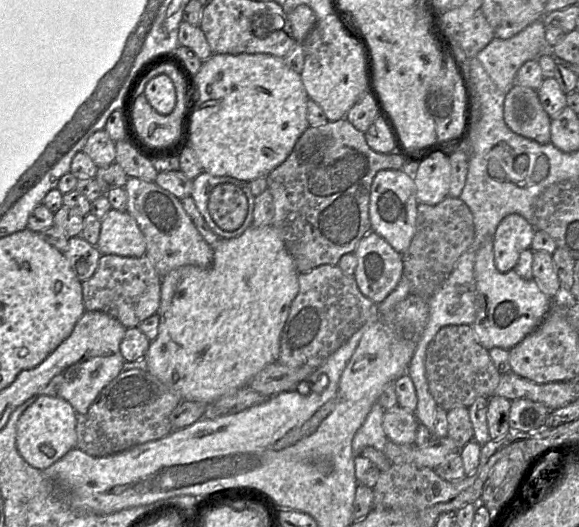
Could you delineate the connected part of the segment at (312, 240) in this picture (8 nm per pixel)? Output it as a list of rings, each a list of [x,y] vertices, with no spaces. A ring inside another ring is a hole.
[[[346,118],[309,126],[296,141],[291,153],[267,176],[267,188],[273,197],[272,226],[280,234],[292,256],[298,273],[306,273],[320,265],[337,265],[340,258],[352,253],[360,239],[371,232],[369,199],[373,178],[380,170],[398,170],[405,162],[394,153],[372,150],[365,134]]]

